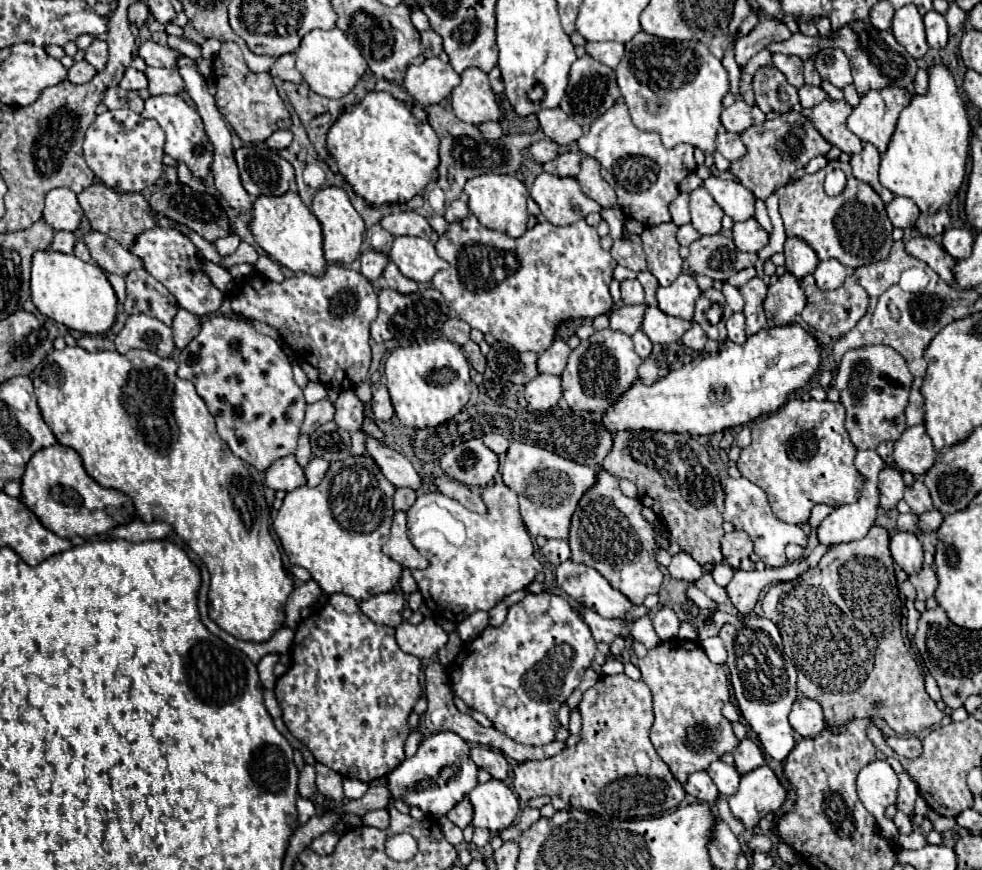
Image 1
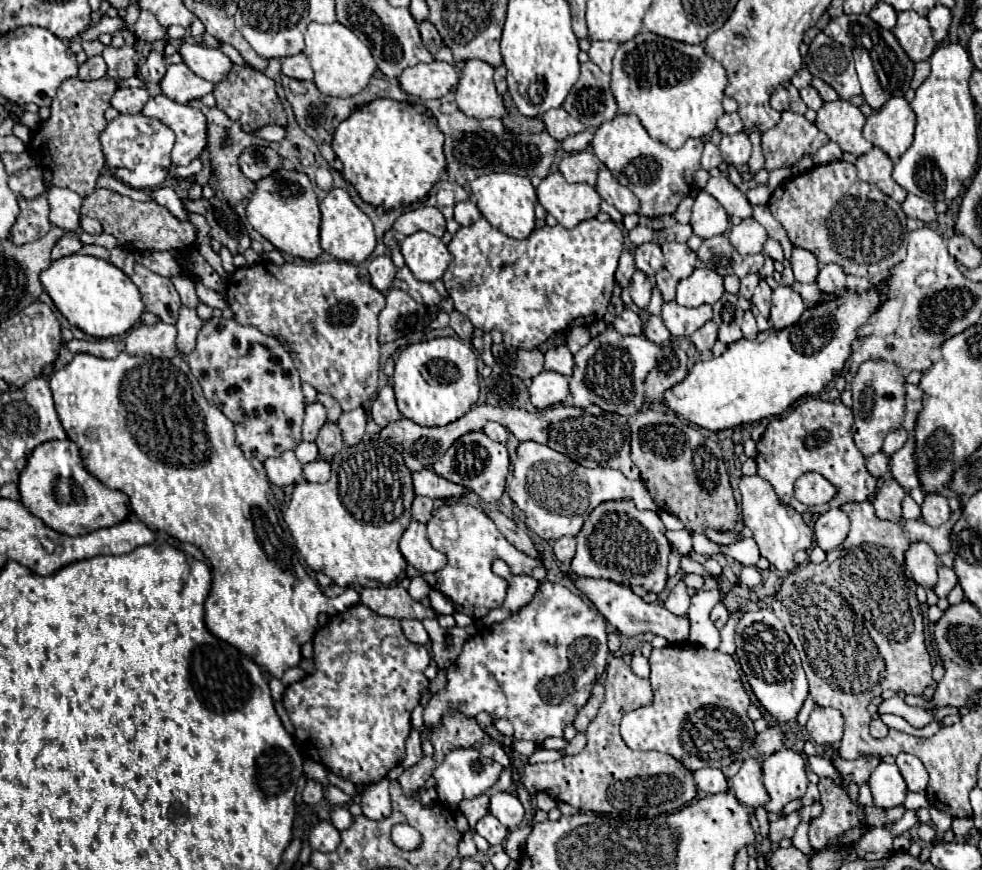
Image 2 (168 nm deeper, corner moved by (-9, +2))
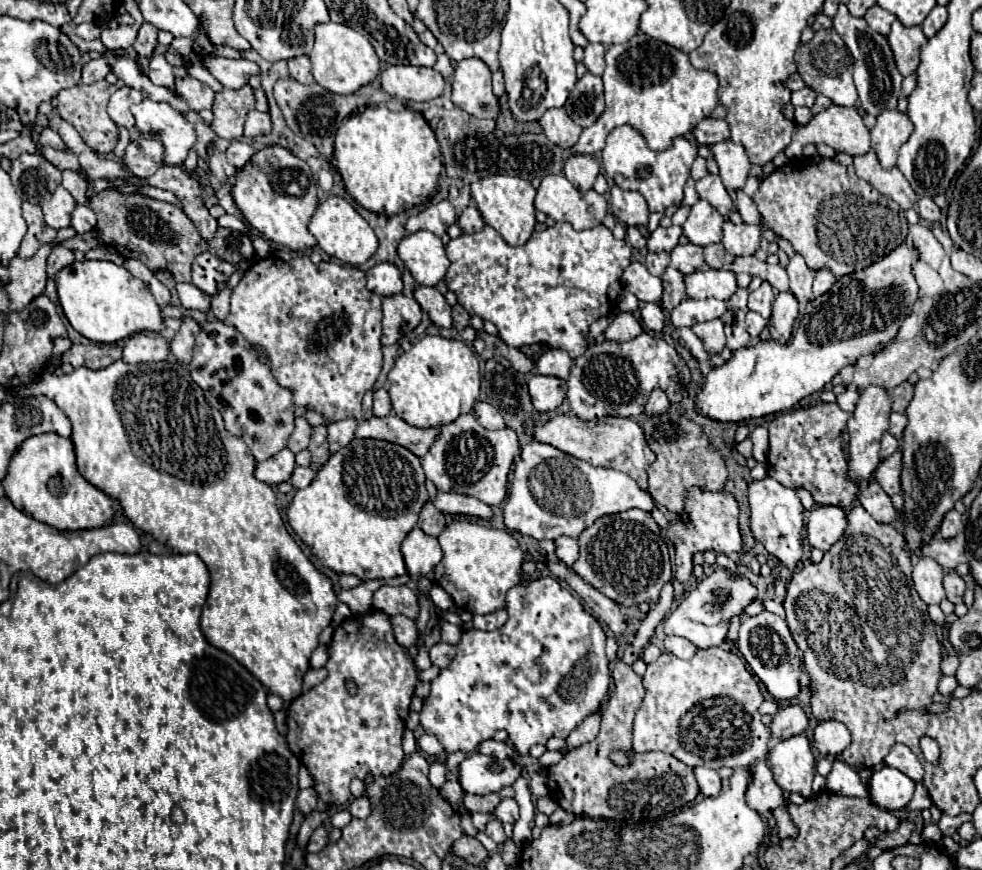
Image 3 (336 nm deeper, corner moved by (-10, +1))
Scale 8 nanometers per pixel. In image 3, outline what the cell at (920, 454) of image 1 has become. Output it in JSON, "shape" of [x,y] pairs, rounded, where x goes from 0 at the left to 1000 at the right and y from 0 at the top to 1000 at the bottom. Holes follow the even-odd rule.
{"shape":[[[912,517],[908,524],[904,524],[900,531],[896,531],[896,536],[892,538],[892,552],[898,556],[898,561],[910,570],[910,568],[919,568],[919,559],[916,559],[916,543],[919,543],[919,520]]]}

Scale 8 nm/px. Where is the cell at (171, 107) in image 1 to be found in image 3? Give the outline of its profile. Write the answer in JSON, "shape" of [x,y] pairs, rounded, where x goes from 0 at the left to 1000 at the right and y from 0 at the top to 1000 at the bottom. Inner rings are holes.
{"shape":[[[145,115],[136,120],[134,131],[138,136],[138,147],[147,156],[157,156],[167,166],[167,186],[171,191],[185,191],[191,172],[200,166],[198,145],[187,131],[177,126],[171,117]]]}

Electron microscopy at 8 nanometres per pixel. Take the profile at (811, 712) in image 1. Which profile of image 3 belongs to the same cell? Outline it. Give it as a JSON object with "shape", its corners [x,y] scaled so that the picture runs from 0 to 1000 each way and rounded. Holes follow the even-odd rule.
{"shape":[[[837,828],[829,837],[829,857],[839,869],[853,869],[866,855],[866,841],[853,828]]]}

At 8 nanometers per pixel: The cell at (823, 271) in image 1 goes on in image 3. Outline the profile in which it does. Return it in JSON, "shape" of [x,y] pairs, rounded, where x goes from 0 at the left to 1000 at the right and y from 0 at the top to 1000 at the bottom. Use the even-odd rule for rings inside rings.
{"shape":[[[833,310],[829,320],[829,340],[837,340],[839,336],[843,336],[849,324],[851,324],[851,317],[845,310]]]}

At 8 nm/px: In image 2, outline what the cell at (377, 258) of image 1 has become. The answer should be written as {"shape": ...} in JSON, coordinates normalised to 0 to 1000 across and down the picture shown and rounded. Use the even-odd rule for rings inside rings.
{"shape":[[[382,295],[378,302],[376,302],[376,318],[378,318],[378,328],[384,332],[384,334],[394,334],[402,321],[402,314],[404,314],[404,307],[400,305],[398,295]]]}

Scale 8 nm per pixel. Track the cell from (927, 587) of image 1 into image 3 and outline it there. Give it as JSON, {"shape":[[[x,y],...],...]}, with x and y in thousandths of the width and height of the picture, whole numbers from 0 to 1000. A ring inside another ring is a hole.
{"shape":[[[965,657],[961,662],[961,678],[963,678],[963,687],[969,694],[978,694],[980,692],[980,683],[984,678],[984,671],[982,671],[982,667],[974,657]]]}

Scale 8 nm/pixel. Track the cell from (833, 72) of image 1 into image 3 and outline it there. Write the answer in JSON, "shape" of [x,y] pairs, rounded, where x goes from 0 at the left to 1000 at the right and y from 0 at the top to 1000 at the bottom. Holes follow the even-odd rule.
{"shape":[[[849,32],[833,34],[823,51],[815,51],[811,57],[811,76],[813,85],[829,106],[843,110],[853,122],[872,122],[874,106],[868,92],[870,69],[859,51],[859,46],[849,37]]]}

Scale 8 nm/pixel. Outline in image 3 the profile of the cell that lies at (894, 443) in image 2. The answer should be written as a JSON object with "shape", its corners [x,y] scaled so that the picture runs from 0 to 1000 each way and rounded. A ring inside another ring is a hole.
{"shape":[[[908,474],[908,478],[906,478],[906,494],[904,494],[904,497],[906,497],[912,506],[916,506],[916,503],[919,503],[919,499],[921,499],[923,487],[925,487],[925,480],[923,480],[921,476]]]}

